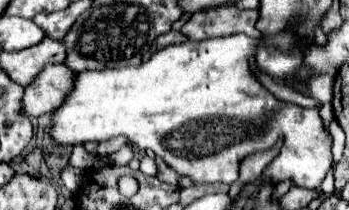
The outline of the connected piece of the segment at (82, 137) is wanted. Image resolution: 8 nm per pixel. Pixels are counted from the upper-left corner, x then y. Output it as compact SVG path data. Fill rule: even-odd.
M230 35L230 37L218 37L218 39L206 39L206 41L186 41L180 45L170 45L166 49L156 51L148 61L140 63L138 67L120 67L120 69L104 69L104 71L80 71L74 73L74 85L72 91L64 97L64 103L52 113L52 129L50 129L50 137L56 145L60 147L68 147L68 145L84 145L88 141L108 141L112 137L120 137L124 135L128 141L132 141L134 145L138 145L138 149L152 149L158 157L162 157L178 175L186 175L190 177L194 183L234 183L238 179L238 169L240 169L240 161L256 151L264 151L270 149L278 137L284 137L284 145L280 155L266 167L262 181L266 177L272 177L276 183L292 179L294 185L300 187L308 187L308 189L318 189L320 183L326 177L326 171L330 169L332 163L332 137L326 133L326 127L322 123L322 119L318 117L318 109L302 109L294 103L284 103L280 99L276 99L252 73L252 65L248 61L248 57L254 57L256 47L258 47L258 39L250 39L248 35Z

